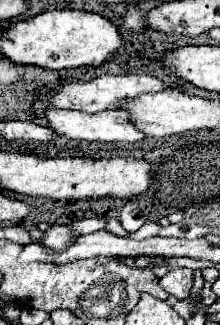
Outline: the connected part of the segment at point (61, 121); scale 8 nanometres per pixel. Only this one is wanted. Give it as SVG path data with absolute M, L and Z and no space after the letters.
M45 110L45 120L55 136L87 142L137 142L145 136L129 122L123 110L103 110L85 114L77 110Z

